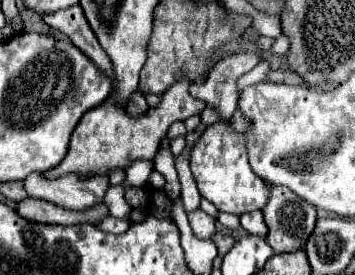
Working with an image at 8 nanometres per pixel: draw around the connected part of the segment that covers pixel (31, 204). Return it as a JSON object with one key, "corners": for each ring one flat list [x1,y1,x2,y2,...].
{"corners":[[25,198,23,202,19,202,17,212,19,212,19,216,25,216,25,220,31,220,37,224,61,224,61,226,95,222,109,214,105,204,101,204,99,208,89,208,89,212,87,210,73,212,73,210,63,210,47,200,37,200,37,198]]}

